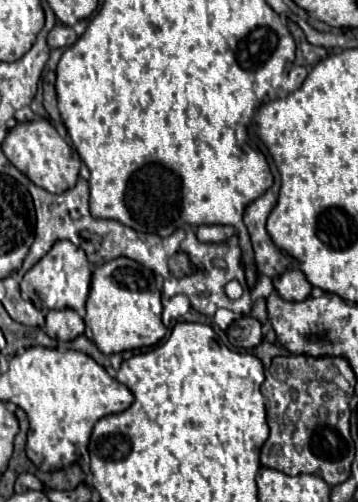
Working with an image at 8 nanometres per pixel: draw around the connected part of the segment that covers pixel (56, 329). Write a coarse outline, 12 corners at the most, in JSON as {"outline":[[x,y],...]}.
{"outline":[[73,309],[47,313],[47,335],[73,341],[85,323]]}

